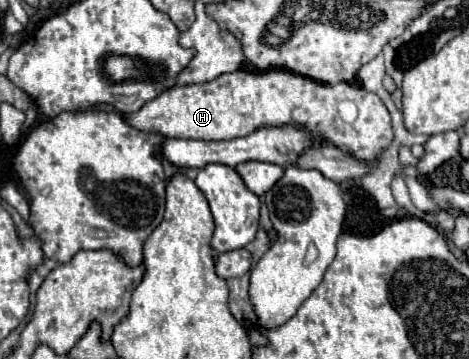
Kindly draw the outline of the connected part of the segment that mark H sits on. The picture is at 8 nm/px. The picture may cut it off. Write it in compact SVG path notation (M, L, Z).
M271 68L265 72L237 70L231 74L221 74L219 78L203 84L185 84L161 92L155 100L147 102L139 112L125 114L127 122L143 132L161 132L165 138L195 138L195 140L229 140L237 136L247 136L261 126L279 126L279 124L305 124L315 136L325 138L335 144L339 150L353 154L363 162L373 162L383 148L393 140L391 118L381 102L381 98L365 88L359 88L349 82L323 84L313 78L301 76L291 70Z

